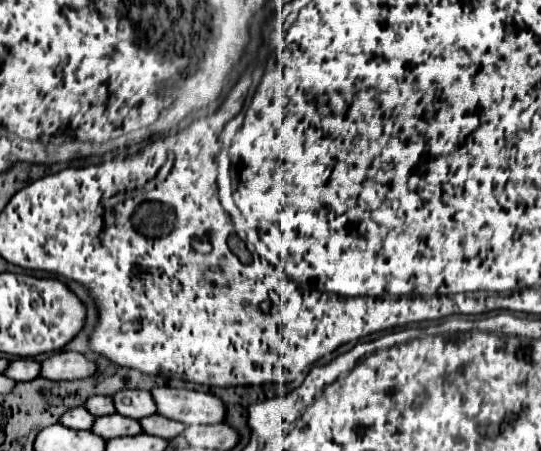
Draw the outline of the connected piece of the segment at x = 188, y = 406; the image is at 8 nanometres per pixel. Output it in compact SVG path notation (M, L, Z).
M153 388L157 414L183 424L217 424L225 418L223 402L207 392L183 388Z

